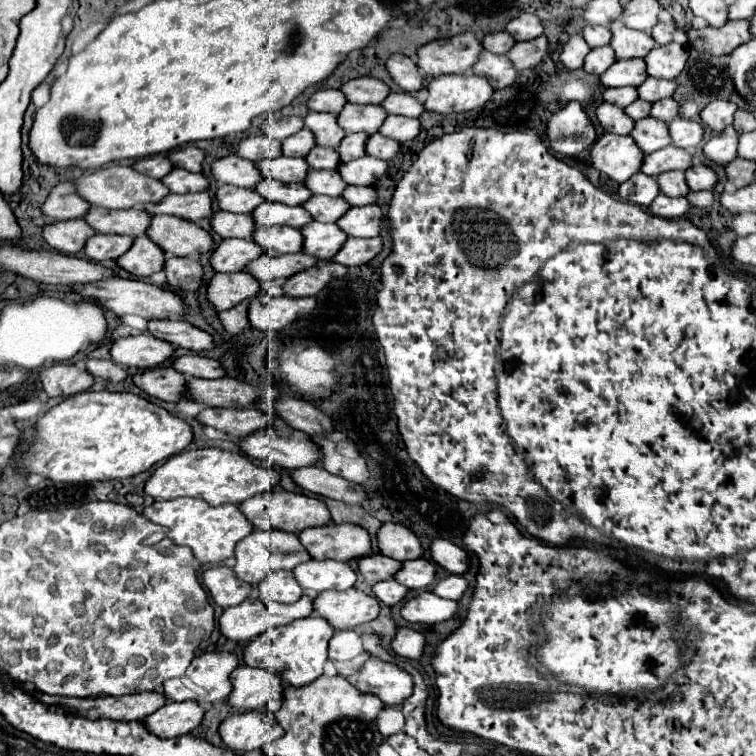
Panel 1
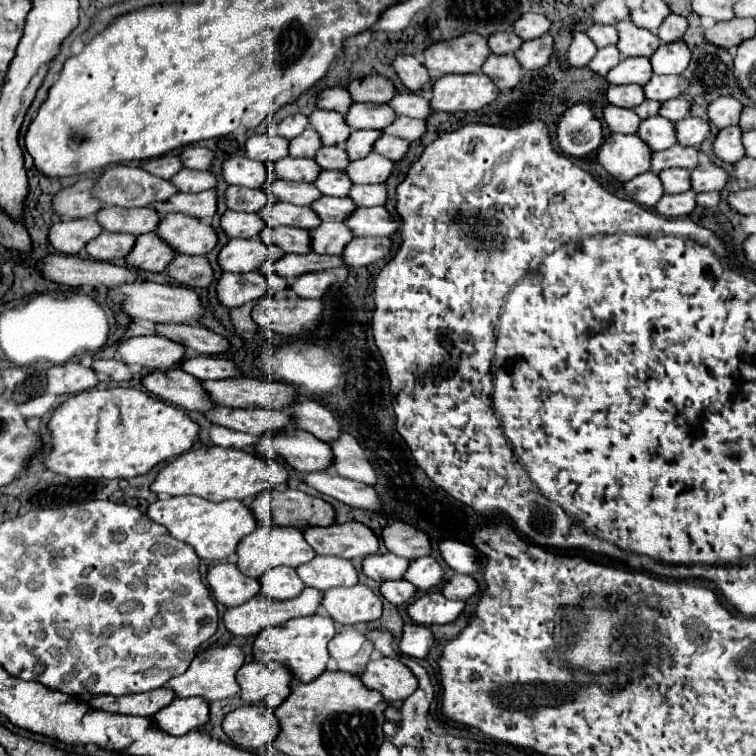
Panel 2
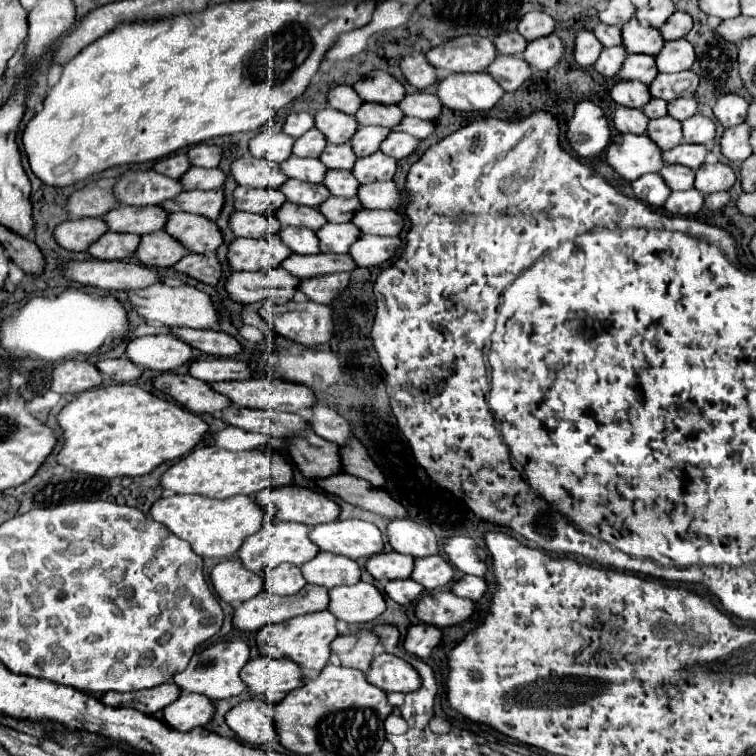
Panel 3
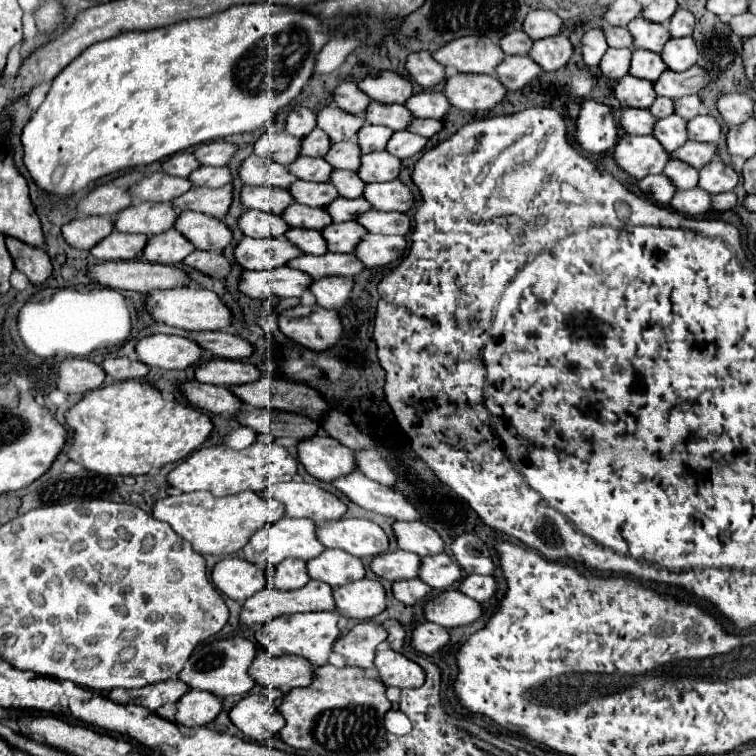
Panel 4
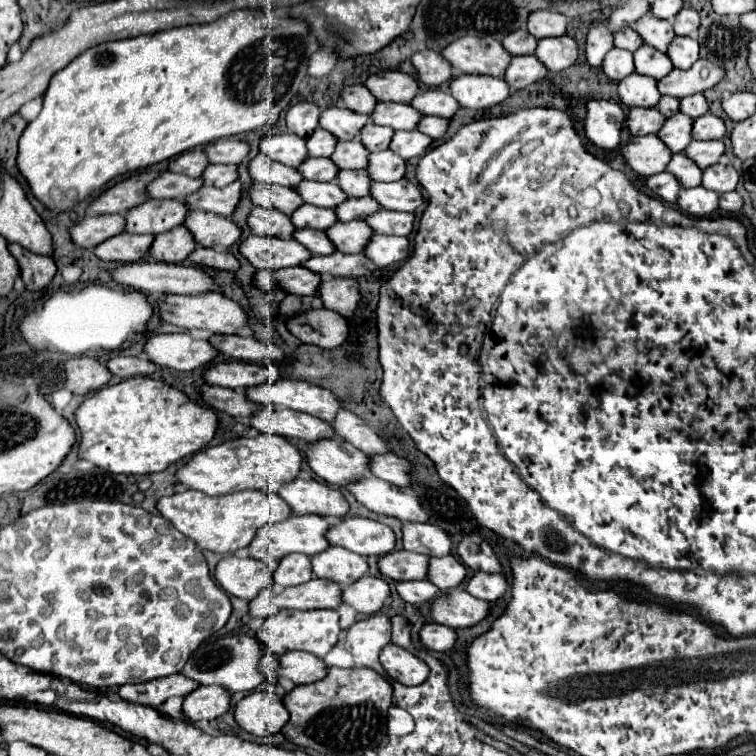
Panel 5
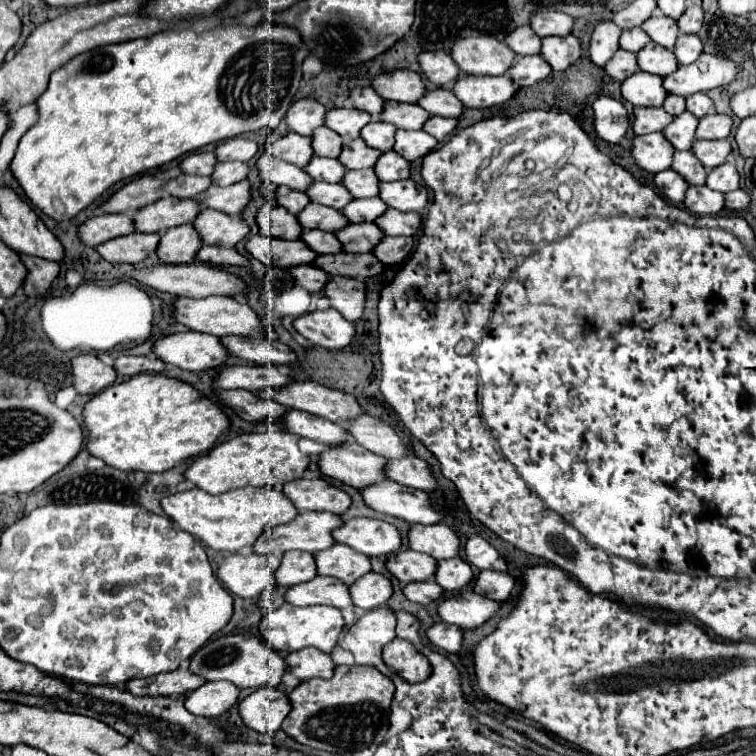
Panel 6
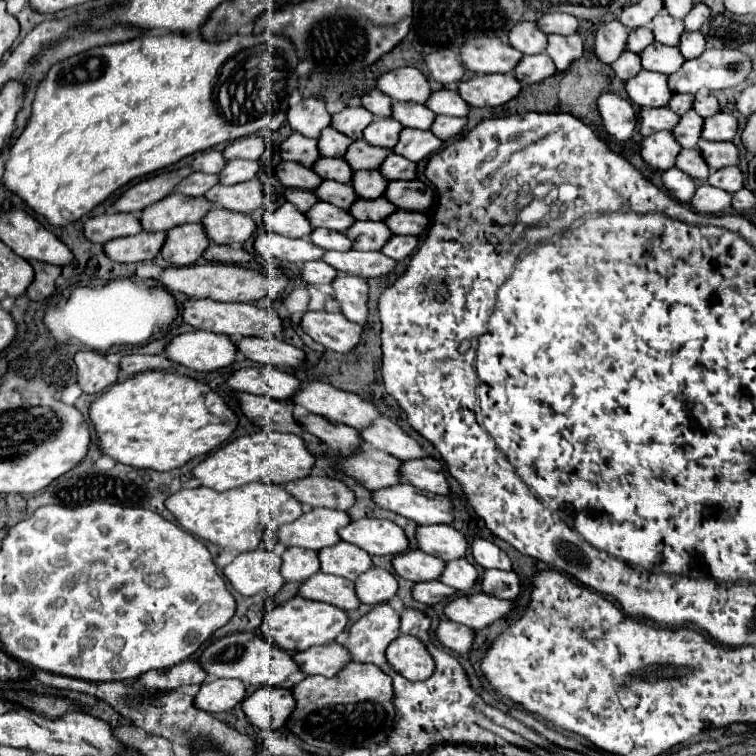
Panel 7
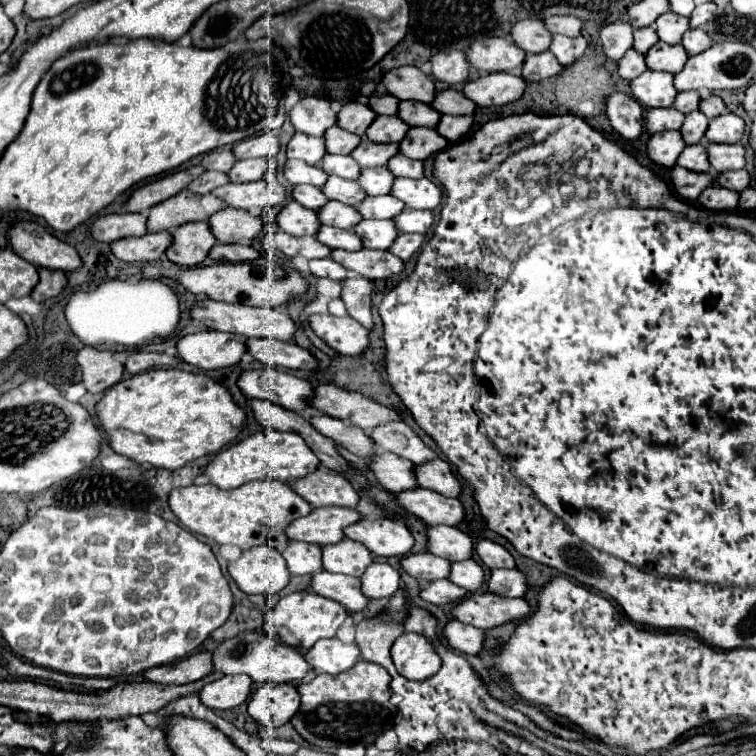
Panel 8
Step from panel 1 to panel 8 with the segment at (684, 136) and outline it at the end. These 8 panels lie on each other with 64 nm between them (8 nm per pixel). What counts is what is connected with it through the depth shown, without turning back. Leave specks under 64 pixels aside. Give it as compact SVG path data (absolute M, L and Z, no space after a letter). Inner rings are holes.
M728 112L728 114L716 116L710 120L704 138L708 138L708 142L732 144L742 138L742 132L744 132L744 120L732 112Z

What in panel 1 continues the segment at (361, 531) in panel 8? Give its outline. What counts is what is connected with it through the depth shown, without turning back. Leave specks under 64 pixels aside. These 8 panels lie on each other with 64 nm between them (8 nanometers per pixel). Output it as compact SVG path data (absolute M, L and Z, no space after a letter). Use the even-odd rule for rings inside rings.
M328 524L328 526L320 526L320 528L304 528L298 534L298 540L306 548L310 558L314 558L314 560L332 558L332 560L348 562L348 560L360 558L364 554L370 554L370 548L372 548L368 532L356 524Z

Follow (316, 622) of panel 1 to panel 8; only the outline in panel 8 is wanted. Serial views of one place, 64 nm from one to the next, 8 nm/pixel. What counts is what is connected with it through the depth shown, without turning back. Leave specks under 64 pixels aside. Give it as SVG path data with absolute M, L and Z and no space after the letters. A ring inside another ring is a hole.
M296 592L286 598L280 598L280 602L266 614L266 630L270 634L276 634L286 646L292 646L296 650L308 650L312 644L316 644L322 638L334 638L336 630L344 624L348 612L346 608L340 608L334 600L324 600L322 596L312 596L312 592Z

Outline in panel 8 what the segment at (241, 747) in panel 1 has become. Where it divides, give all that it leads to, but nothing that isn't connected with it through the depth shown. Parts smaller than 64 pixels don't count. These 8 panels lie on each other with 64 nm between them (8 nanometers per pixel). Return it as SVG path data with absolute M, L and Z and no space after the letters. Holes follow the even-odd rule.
M266 684L258 688L250 702L248 714L268 728L278 728L286 724L298 710L300 696L290 684Z

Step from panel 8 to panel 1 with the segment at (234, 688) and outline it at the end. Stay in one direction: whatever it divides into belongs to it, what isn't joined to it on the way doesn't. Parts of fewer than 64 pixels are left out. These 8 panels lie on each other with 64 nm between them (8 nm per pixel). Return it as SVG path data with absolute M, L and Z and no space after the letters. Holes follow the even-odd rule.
M180 702L180 704L164 704L154 714L144 720L144 726L150 734L160 738L176 738L192 732L202 722L202 708L196 702Z

